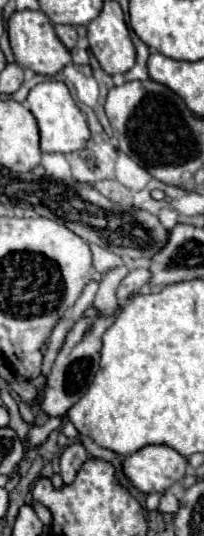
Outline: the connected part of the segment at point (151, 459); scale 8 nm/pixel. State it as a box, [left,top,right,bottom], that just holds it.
[122,446,188,492]

